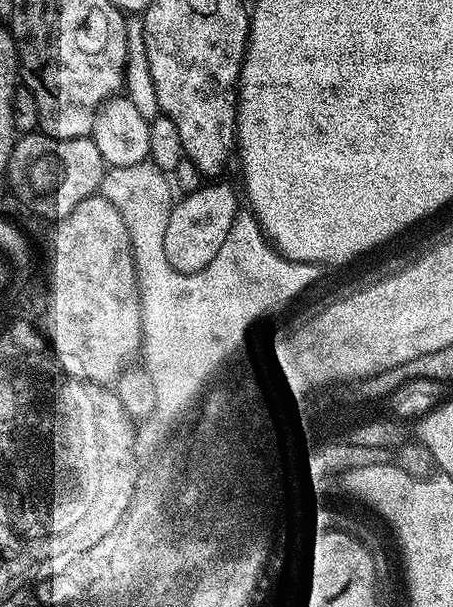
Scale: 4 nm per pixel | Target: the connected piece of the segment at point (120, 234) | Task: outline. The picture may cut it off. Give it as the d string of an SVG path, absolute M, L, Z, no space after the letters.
M98 193L87 197L87 201L79 201L79 205L75 205L75 209L71 209L71 213L67 213L67 217L56 220L54 227L57 228L53 231L53 260L49 263L47 277L53 282L52 313L55 315L55 320L52 324L54 343L57 344L58 355L60 355L65 367L73 374L89 379L121 379L124 376L124 371L132 365L133 358L138 358L141 355L142 345L137 341L137 291L134 291L134 282L137 279L137 265L133 260L133 245L127 225L123 221L119 209L115 209L115 205L111 205L111 201L107 201Z

